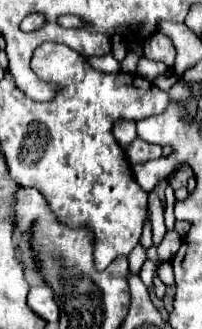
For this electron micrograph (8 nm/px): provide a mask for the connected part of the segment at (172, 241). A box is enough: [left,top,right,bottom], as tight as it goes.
[157,231,181,261]

